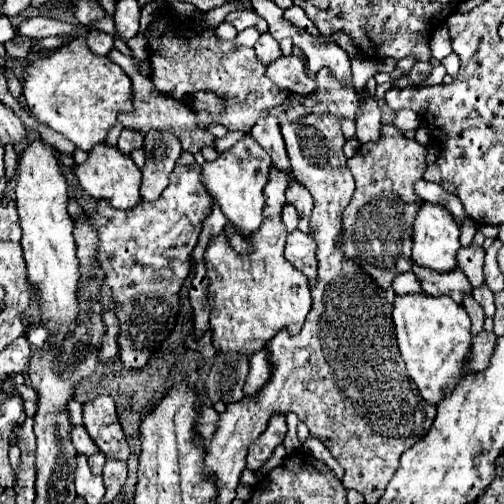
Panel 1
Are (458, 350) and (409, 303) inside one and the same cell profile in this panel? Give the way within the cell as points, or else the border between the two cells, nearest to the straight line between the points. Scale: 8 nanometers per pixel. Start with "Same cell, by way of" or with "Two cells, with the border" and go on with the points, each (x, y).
Same cell, by way of (464, 346), (466, 339), (443, 337)

